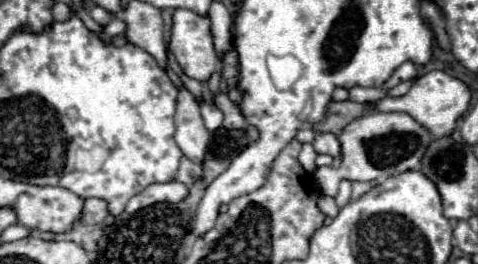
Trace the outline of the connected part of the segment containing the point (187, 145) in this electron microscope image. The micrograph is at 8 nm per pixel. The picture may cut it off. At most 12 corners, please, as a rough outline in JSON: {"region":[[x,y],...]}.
{"region":[[178,89],[174,139],[190,161],[202,163],[210,133],[198,101]]}

